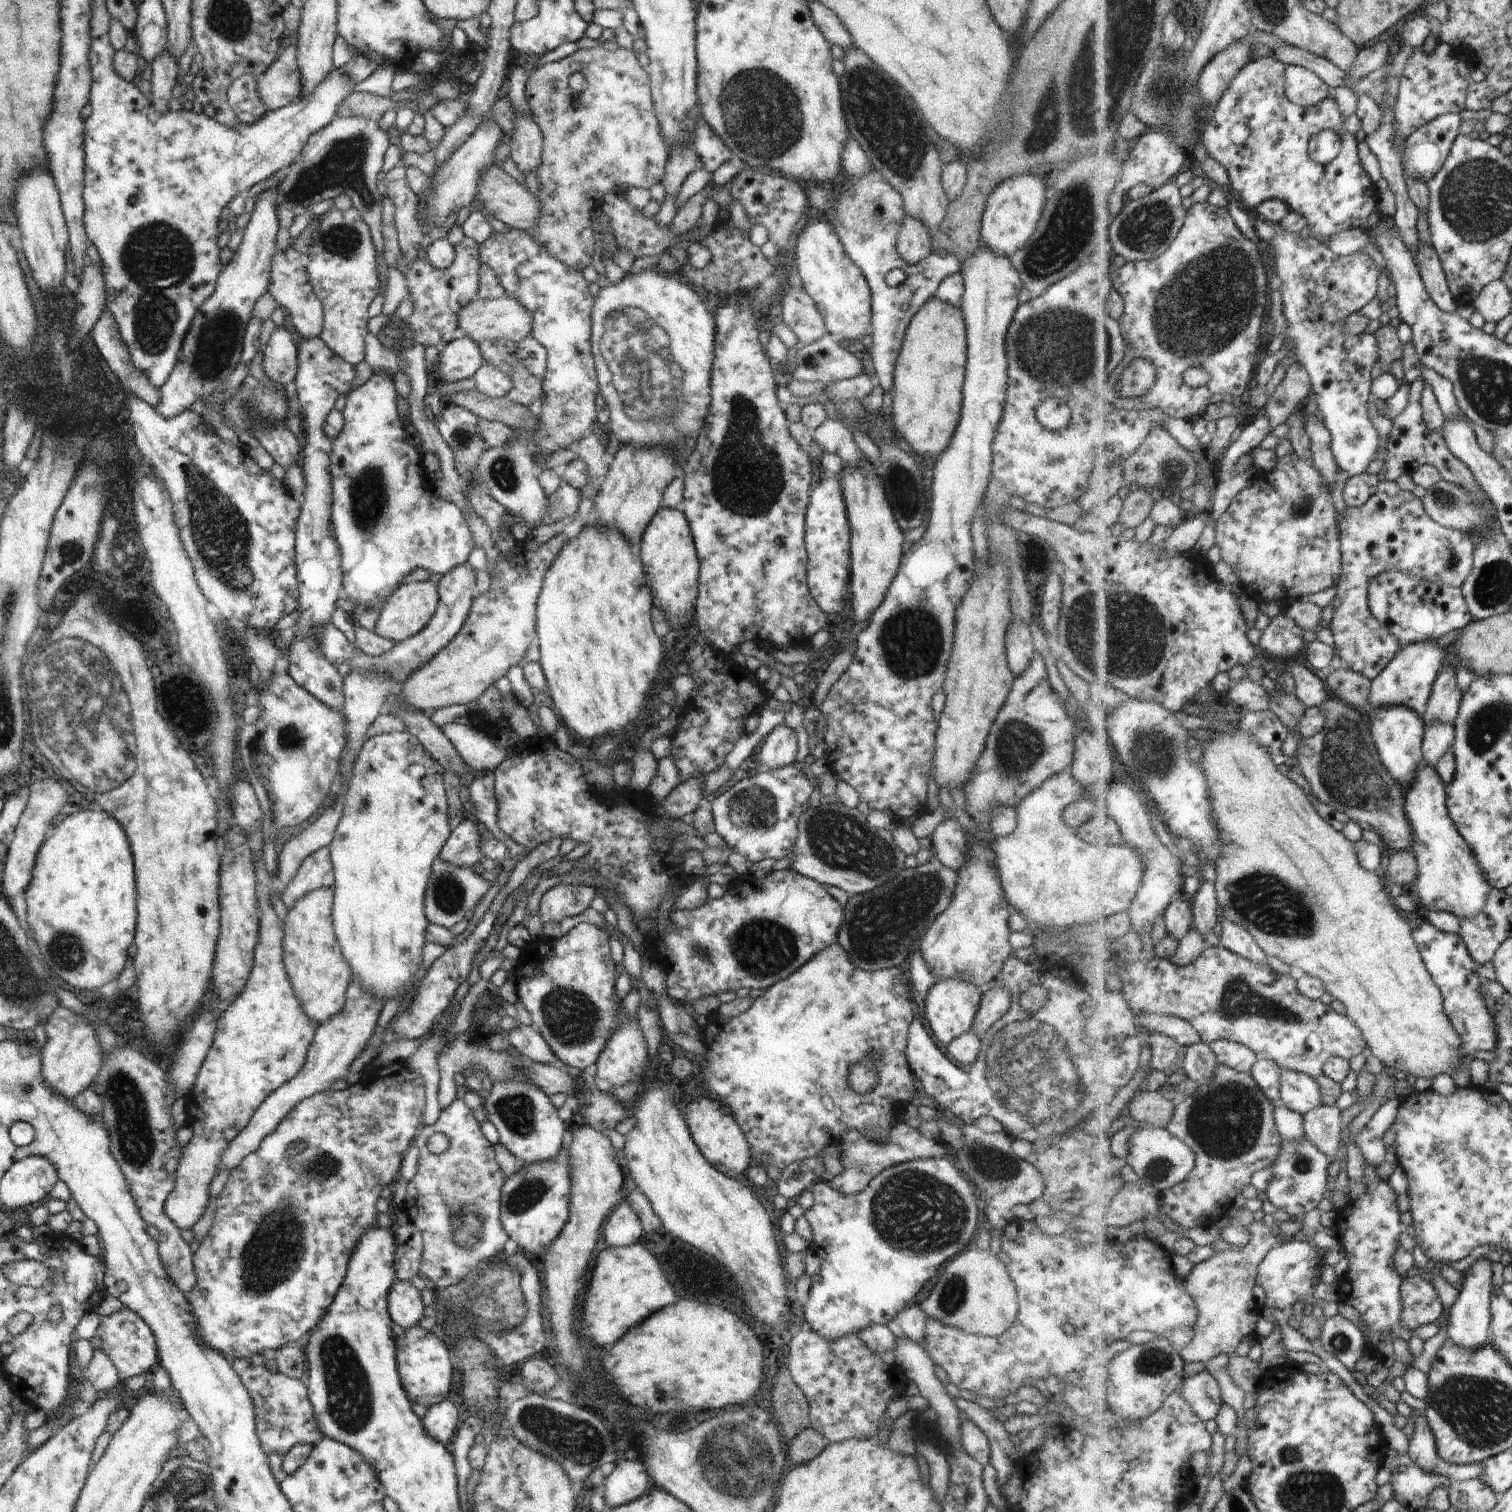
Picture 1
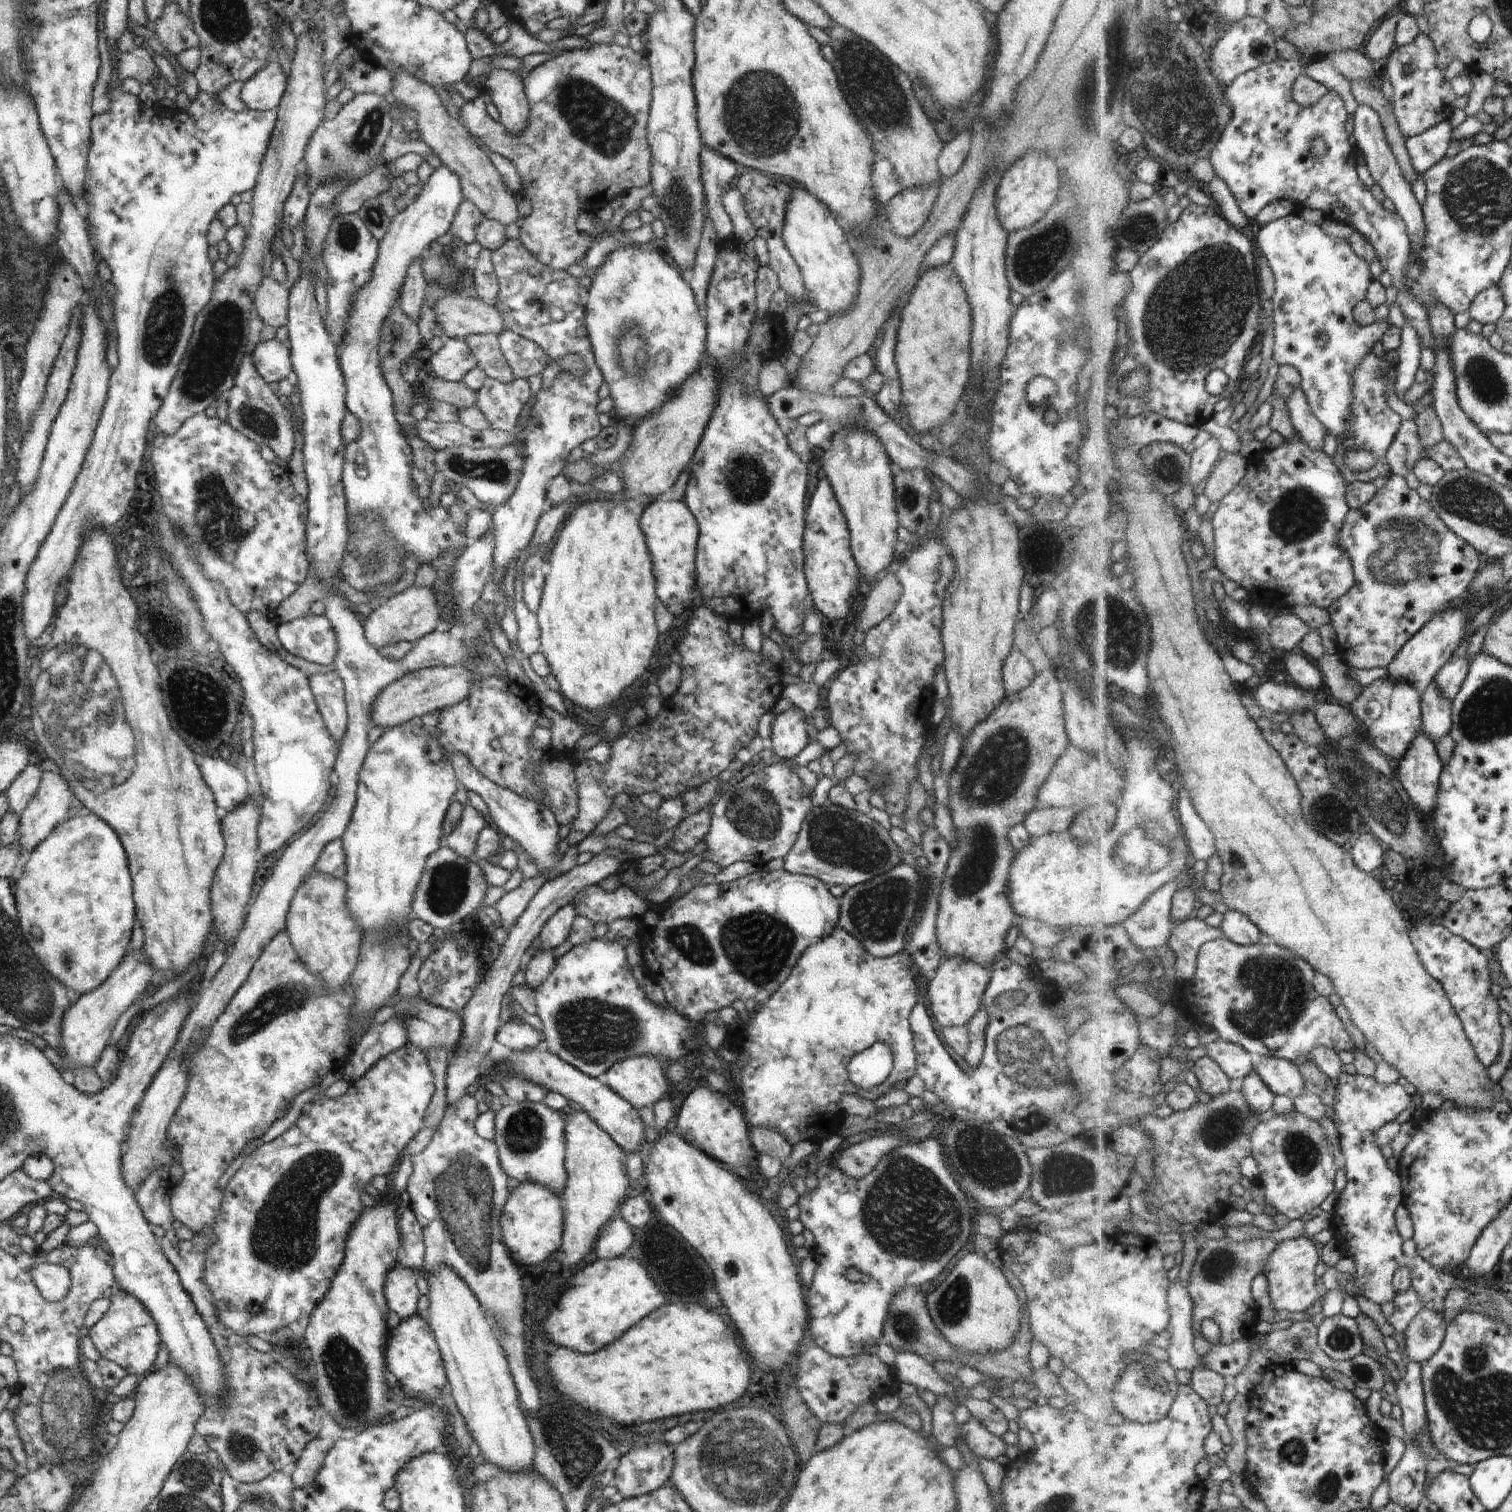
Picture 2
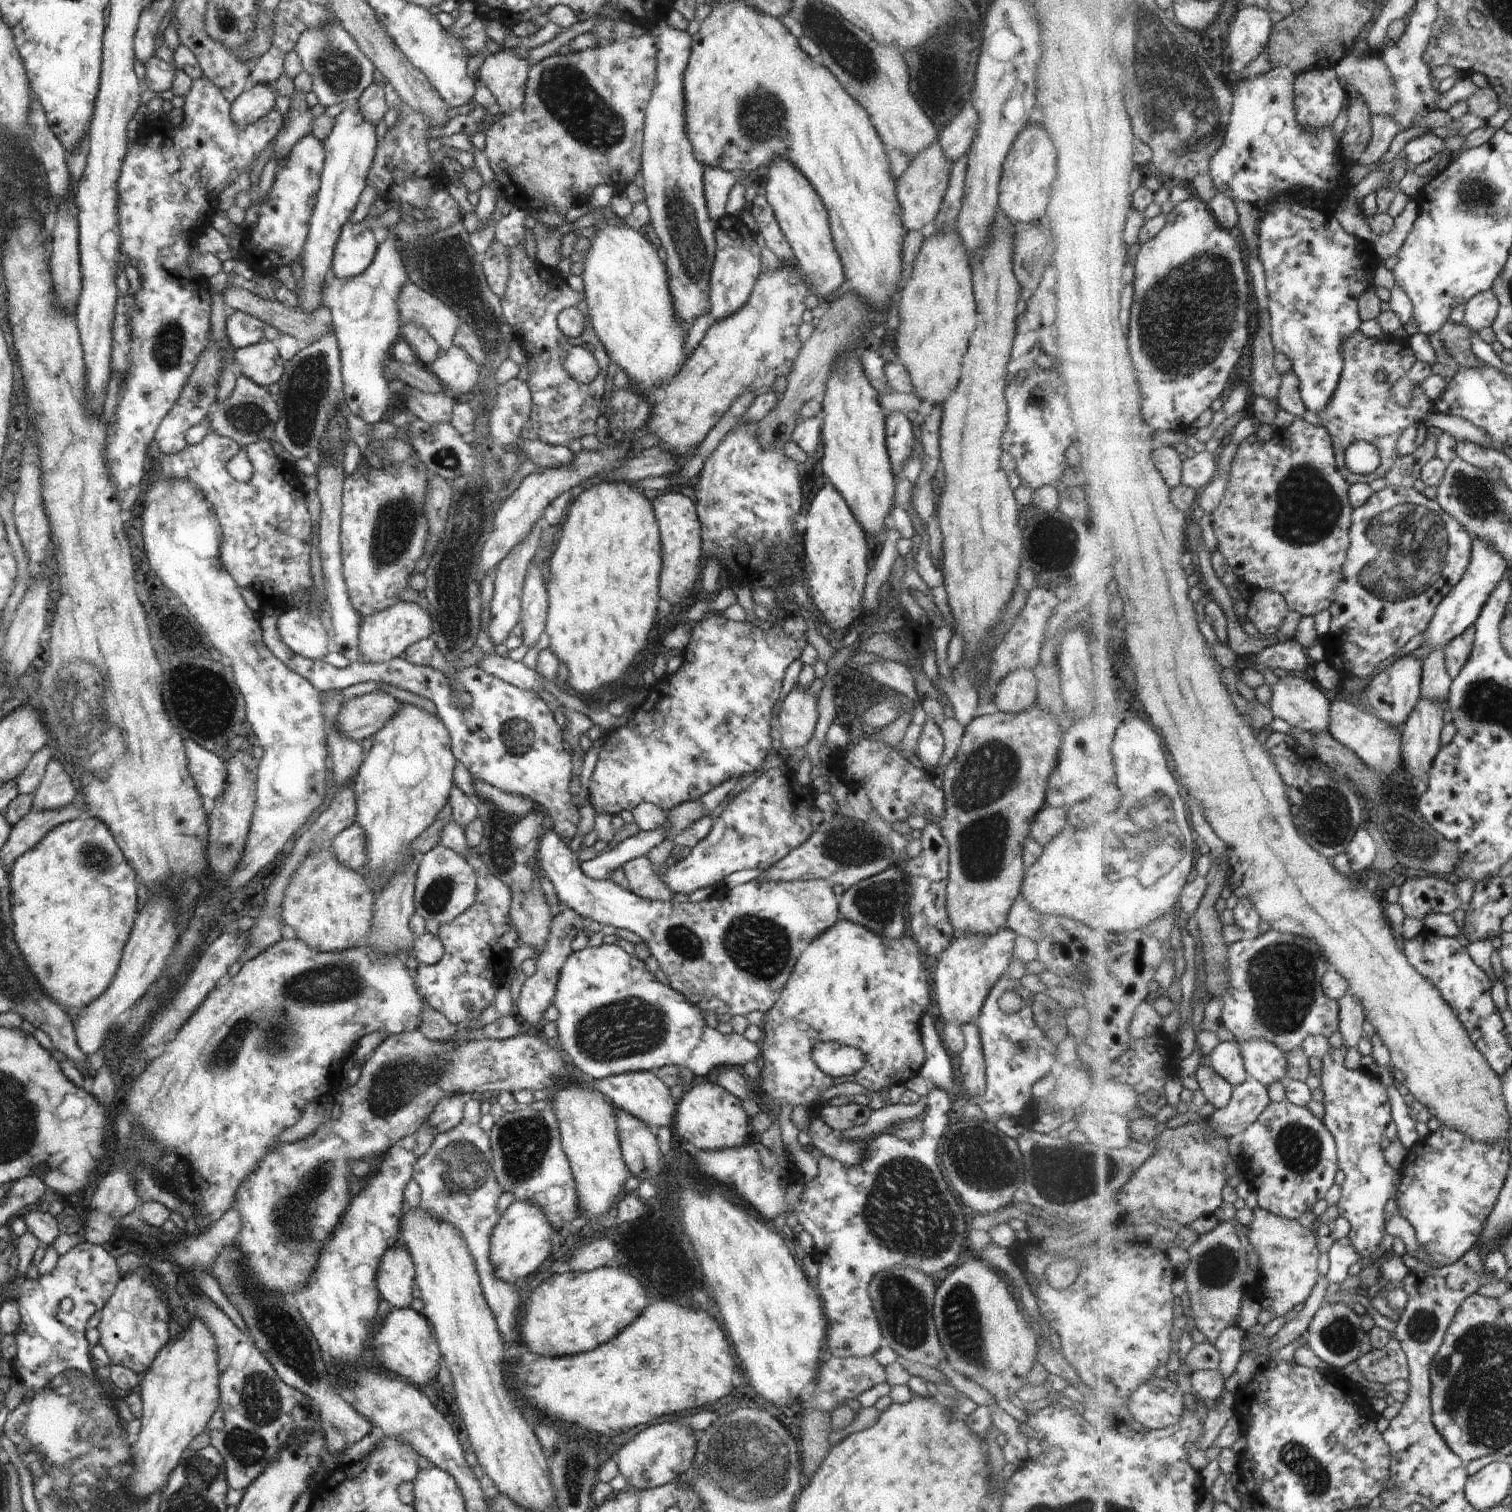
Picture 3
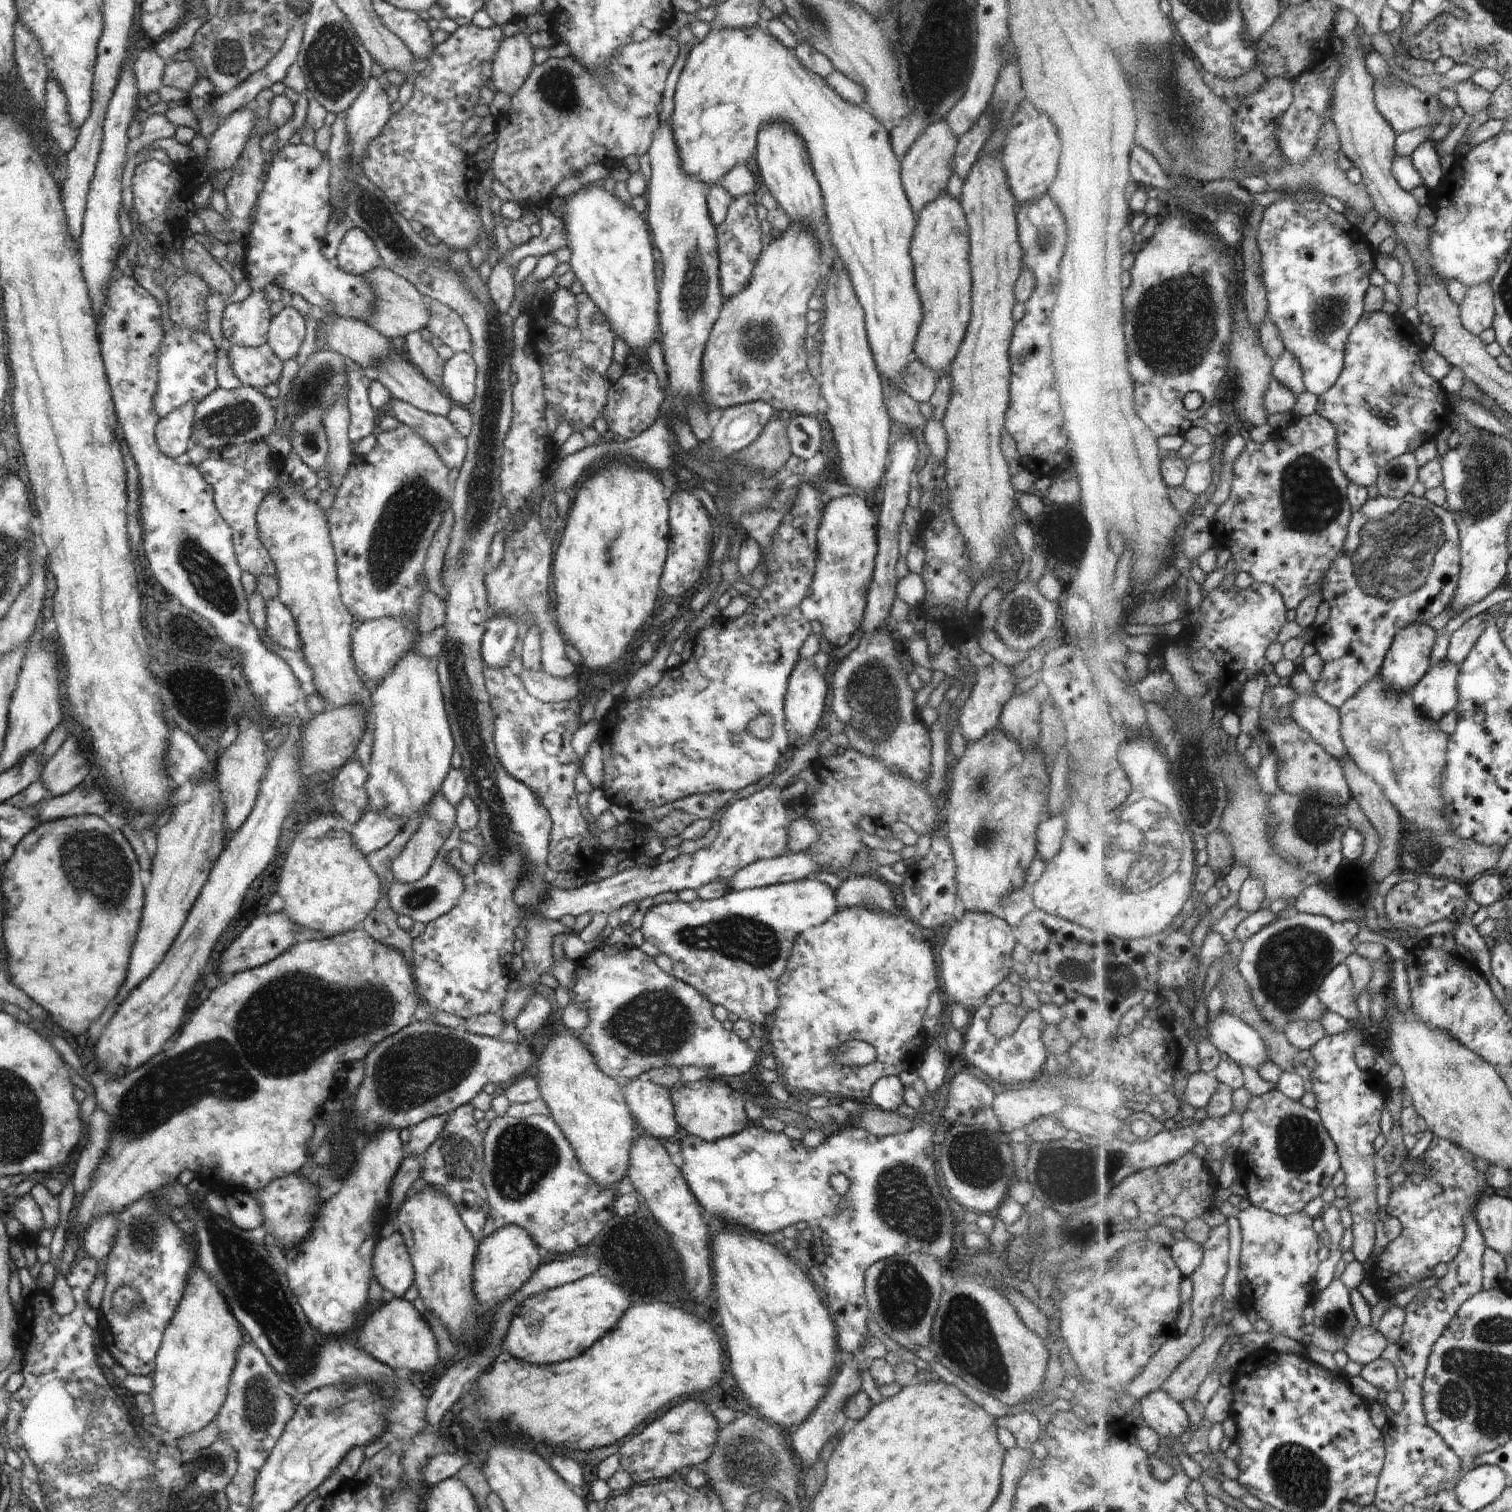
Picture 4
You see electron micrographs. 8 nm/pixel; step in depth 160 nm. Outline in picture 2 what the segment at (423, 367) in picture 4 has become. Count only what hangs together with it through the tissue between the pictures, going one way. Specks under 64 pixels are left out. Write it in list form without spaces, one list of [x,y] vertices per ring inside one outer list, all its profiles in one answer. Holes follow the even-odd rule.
[[[418,258],[411,262],[399,295],[401,312],[408,316],[408,319],[412,320],[414,324],[419,322],[423,301],[431,292],[429,284],[423,278],[422,261],[421,258]]]

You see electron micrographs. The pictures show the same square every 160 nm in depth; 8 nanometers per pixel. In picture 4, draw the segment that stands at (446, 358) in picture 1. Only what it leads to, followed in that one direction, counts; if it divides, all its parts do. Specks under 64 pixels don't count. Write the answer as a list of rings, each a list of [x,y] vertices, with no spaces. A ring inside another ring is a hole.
[[[455,353],[442,370],[442,386],[454,404],[468,406],[475,396],[477,367],[470,353]]]

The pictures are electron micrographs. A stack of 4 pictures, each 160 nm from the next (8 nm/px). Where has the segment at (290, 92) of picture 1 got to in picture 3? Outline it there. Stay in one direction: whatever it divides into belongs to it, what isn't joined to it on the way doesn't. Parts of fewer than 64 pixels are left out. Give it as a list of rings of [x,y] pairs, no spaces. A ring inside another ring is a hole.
[[[256,84],[250,90],[244,90],[236,101],[229,105],[230,116],[234,124],[246,128],[258,118],[265,116],[275,107],[278,93],[274,84]]]

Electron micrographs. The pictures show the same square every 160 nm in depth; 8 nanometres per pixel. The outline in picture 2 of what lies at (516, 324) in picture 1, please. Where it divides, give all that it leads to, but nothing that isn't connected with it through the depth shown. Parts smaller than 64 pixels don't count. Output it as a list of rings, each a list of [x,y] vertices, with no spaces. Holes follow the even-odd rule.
[[[447,295],[431,308],[439,328],[447,339],[461,339],[469,335],[498,335],[505,331],[505,321],[494,305],[488,305],[476,296]]]

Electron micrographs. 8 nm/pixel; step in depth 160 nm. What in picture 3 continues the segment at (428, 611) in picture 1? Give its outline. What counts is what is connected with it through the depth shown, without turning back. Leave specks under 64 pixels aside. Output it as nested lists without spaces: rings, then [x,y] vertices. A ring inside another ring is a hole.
[[[399,601],[394,606],[375,610],[372,615],[362,618],[358,650],[362,652],[366,663],[388,662],[400,657],[412,644],[432,637],[431,632],[432,620],[426,610],[416,603]]]

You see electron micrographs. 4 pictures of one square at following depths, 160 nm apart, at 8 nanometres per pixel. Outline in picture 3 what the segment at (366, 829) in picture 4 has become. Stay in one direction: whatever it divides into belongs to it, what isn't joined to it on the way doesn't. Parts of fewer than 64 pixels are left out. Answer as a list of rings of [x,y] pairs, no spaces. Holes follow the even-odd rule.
[[[355,823],[337,835],[329,849],[340,864],[359,872],[367,864],[366,842],[362,826]]]

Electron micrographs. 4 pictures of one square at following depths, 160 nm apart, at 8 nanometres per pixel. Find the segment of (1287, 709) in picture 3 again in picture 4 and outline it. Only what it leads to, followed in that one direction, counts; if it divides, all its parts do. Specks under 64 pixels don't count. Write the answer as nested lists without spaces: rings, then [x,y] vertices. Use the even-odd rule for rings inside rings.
[[[1296,690],[1296,694],[1298,694],[1298,700],[1294,700],[1294,702],[1292,702],[1291,717],[1294,718],[1294,720],[1296,720],[1298,724],[1300,724],[1302,728],[1306,730],[1306,732],[1310,732],[1314,740],[1316,740],[1323,748],[1326,748],[1327,752],[1330,752],[1330,755],[1336,756],[1340,760],[1342,758],[1346,758],[1346,756],[1349,756],[1350,752],[1348,752],[1348,748],[1346,748],[1346,744],[1343,740],[1343,722],[1340,709],[1326,702],[1326,700],[1321,698],[1316,692],[1314,694],[1307,695],[1300,694]]]

